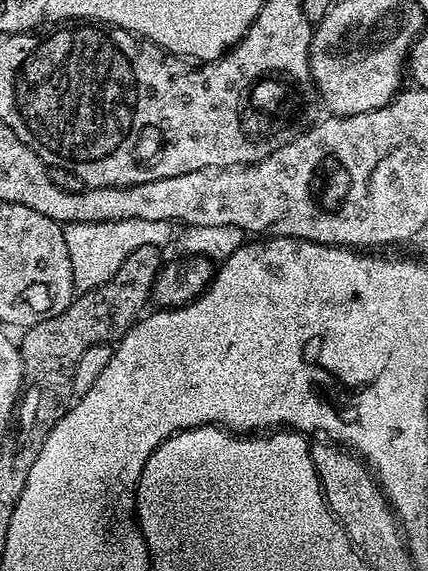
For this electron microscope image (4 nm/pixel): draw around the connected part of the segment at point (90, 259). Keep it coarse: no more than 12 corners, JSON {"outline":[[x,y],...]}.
{"outline":[[171,221],[62,229],[79,293],[108,282],[140,246],[165,249]]}

